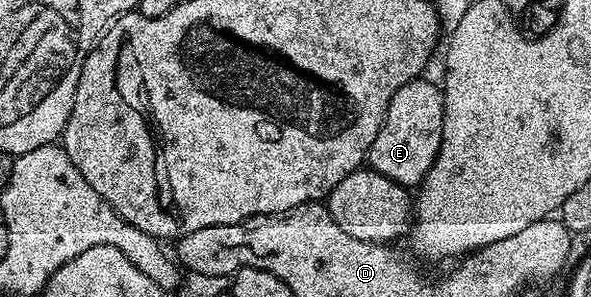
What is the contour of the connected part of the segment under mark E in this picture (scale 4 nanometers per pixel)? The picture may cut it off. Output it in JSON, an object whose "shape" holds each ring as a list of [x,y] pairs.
{"shape":[[[426,76],[413,78],[392,96],[388,112],[368,155],[369,169],[388,176],[393,182],[414,188],[432,168],[442,143],[442,125],[446,115],[446,96],[441,85],[429,82]]]}

